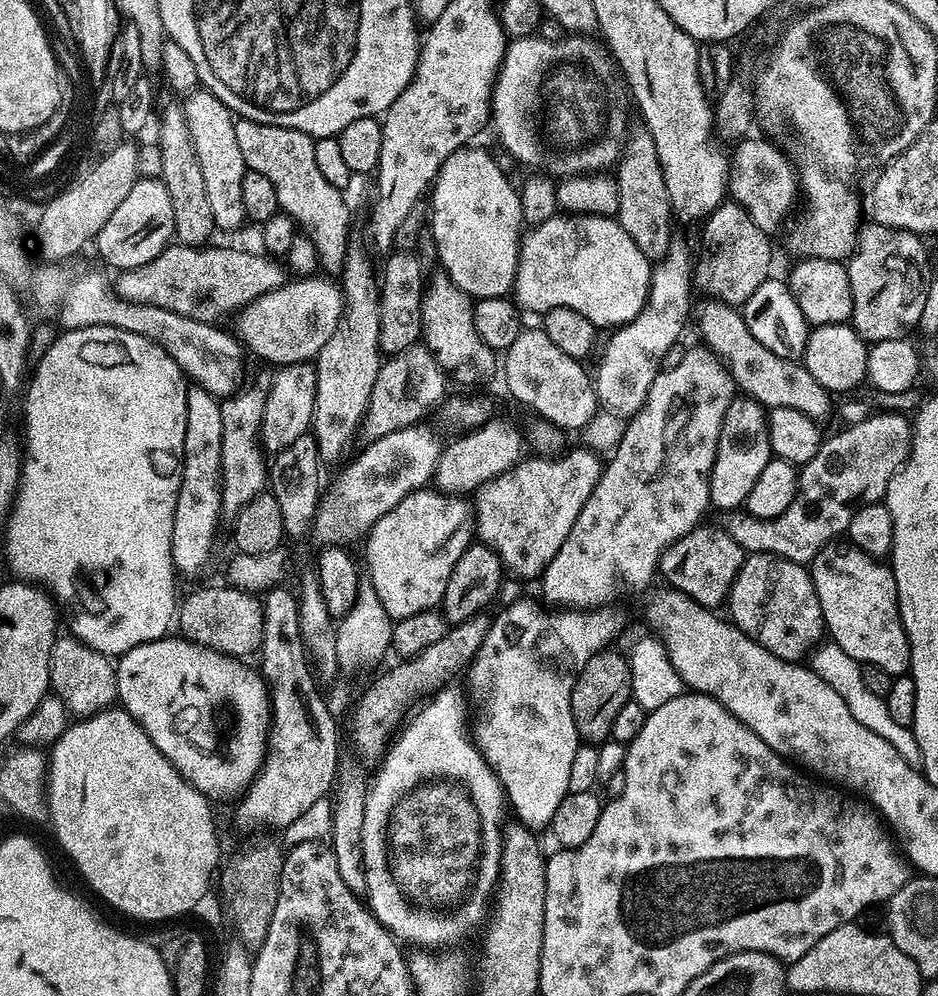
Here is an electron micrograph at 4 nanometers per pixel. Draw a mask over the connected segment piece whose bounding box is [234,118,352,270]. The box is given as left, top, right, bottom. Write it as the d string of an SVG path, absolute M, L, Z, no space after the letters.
M243 118L236 120L234 135L242 150L245 169L261 172L270 178L270 186L274 186L274 194L278 194L280 211L295 220L299 231L314 244L319 267L324 270L343 268L344 259L348 256L348 227L352 224L352 212L344 201L345 193L330 186L318 170L318 161L314 159L316 140L302 130Z

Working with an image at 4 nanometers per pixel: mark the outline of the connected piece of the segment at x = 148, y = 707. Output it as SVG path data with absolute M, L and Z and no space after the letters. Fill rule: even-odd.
M183 638L151 640L142 646L134 646L116 661L116 699L146 730L150 742L162 750L162 754L177 768L188 782L217 802L223 796L243 793L255 780L264 762L268 742L268 730L272 727L272 704L268 700L268 685L255 667L247 668L243 659L228 656L213 648L195 644ZM223 704L229 704L236 715L236 740L240 743L240 756L224 757L216 741L215 712Z

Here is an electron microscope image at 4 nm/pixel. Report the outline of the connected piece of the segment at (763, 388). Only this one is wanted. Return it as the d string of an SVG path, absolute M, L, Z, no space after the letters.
M704 298L695 305L694 308L694 328L700 331L703 347L710 349L719 360L724 363L728 373L732 375L732 380L736 384L737 389L743 395L750 397L752 400L758 401L764 405L765 409L781 408L782 406L790 406L794 410L802 410L802 414L806 414L811 420L824 422L828 415L833 415L834 404L832 408L833 397L818 382L810 370L806 370L803 363L795 360L787 360L786 358L778 358L778 354L766 350L766 346L762 346L762 342L758 342L758 338L754 338L754 334L750 334L750 330L746 326L741 309L739 307L724 304L721 300Z

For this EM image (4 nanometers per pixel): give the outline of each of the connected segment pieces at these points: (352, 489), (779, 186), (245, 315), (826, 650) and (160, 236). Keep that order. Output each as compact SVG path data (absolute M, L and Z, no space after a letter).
M419 422L410 425L406 429L396 430L386 434L377 440L369 440L364 444L365 448L360 453L355 453L356 458L341 472L340 478L333 482L332 489L325 491L320 498L320 506L316 511L316 521L312 523L311 535L316 536L317 545L327 546L339 544L341 546L351 545L351 540L358 536L363 537L402 498L406 498L412 492L417 492L432 480L436 469L436 463L442 451L442 439L432 428L427 428L427 423Z
M745 138L730 152L727 195L750 214L763 232L775 234L784 224L796 196L798 200L798 172L768 140Z
M324 274L303 275L301 278L289 279L282 286L262 294L262 298L240 309L234 320L234 332L249 353L254 352L262 359L269 360L272 366L315 361L322 346L330 342L330 334L338 330L338 324L344 316L344 289L335 279L327 280L322 275Z
M831 642L821 643L811 653L810 667L813 672L818 674L818 678L822 678L822 682L826 682L826 686L830 686L842 697L842 702L846 702L846 706L850 706L850 714L854 714L854 718L858 718L858 722L862 722L862 726L866 726L866 730L874 730L874 734L878 734L878 738L886 738L886 742L890 742L890 746L894 746L894 750L898 750L898 754L902 754L902 758L906 758L906 762L910 762L910 766L921 767L918 742L914 738L912 729L898 726L898 722L894 722L894 718L890 718L890 710L886 710L884 697L873 694L867 688L866 682L862 682L862 665L854 658L850 658L850 654L846 654L846 650L842 650L837 644Z
M137 178L134 186L130 186L130 194L126 194L126 199L118 205L118 210L114 210L106 226L98 230L94 245L110 267L123 270L146 266L146 262L158 258L158 254L173 243L175 235L170 190L166 190L161 179Z

